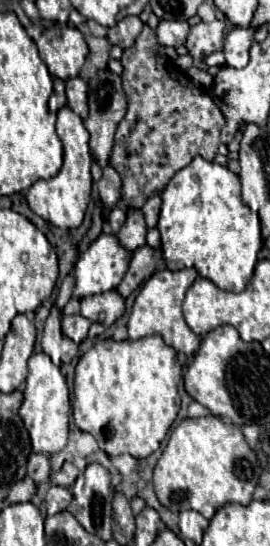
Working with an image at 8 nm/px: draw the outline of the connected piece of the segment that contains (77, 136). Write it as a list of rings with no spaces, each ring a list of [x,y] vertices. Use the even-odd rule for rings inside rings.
[[[64,106],[58,112],[58,122],[56,122],[56,132],[64,144],[64,166],[62,170],[48,178],[48,180],[38,180],[28,188],[26,200],[28,206],[42,216],[46,222],[70,230],[78,228],[84,220],[84,212],[90,202],[90,192],[92,192],[92,176],[90,176],[90,164],[92,164],[92,154],[88,148],[88,134],[82,124],[82,118],[74,114],[68,106]]]

